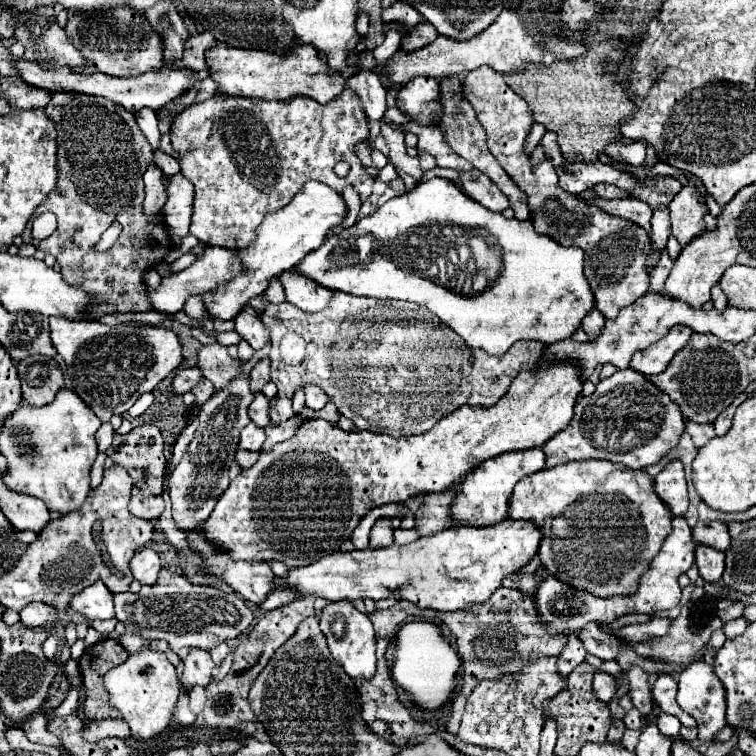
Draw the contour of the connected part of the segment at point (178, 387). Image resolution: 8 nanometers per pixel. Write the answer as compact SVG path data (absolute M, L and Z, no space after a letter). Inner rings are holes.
M192 366L192 368L178 370L176 376L170 380L170 384L176 394L184 394L190 392L198 384L198 380L202 380L202 370L198 366Z

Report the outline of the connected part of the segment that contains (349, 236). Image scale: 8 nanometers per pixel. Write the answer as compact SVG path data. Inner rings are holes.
M432 178L432 180L422 182L416 188L388 200L374 214L364 216L362 220L358 220L354 226L342 230L340 234L332 234L330 238L326 238L326 242L318 250L310 252L294 268L294 272L302 274L302 276L318 282L324 288L334 290L334 292L342 290L342 292L350 292L356 296L370 296L370 298L380 298L380 300L416 302L420 306L428 308L432 314L436 314L460 338L464 338L468 348L484 350L490 356L504 356L510 350L510 346L518 340L538 340L538 342L544 342L546 346L550 346L550 344L566 340L574 334L574 330L580 326L580 320L594 306L594 294L590 290L590 284L584 278L582 260L584 260L582 248L566 248L566 246L554 242L554 238L550 238L546 234L538 234L532 226L532 220L504 218L500 212L486 210L486 206L472 200L452 180ZM466 228L480 228L480 230L470 230L470 234L476 232L476 234L490 236L488 232L492 232L492 238L496 238L498 246L504 252L504 268L500 270L496 282L480 294L468 294L468 292L474 292L474 280L470 280L470 276L466 274L468 266L464 266L460 262L460 258L458 258L458 282L454 276L452 252L456 250L456 244L462 246L468 242ZM368 234L374 240L386 244L386 252L384 254L370 254L368 262L364 262L358 256L356 240L360 236L368 236Z

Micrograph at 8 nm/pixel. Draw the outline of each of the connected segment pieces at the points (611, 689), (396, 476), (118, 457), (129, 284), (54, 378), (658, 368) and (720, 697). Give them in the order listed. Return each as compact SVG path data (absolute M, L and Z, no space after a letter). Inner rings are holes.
M596 672L594 674L594 696L602 702L610 702L616 692L616 680L614 676L606 672Z
M542 358L536 360L534 366L526 366L518 376L516 380L512 382L508 394L504 394L494 406L490 408L472 408L472 406L460 406L458 410L442 416L442 420L422 432L422 434L416 434L416 436L402 436L402 438L394 438L394 436L388 436L388 434L376 434L376 432L368 432L368 430L352 430L352 432L346 432L338 426L334 426L332 422L326 422L326 420L306 420L292 438L284 440L284 442L278 442L272 446L272 450L268 452L260 452L260 458L256 460L254 466L250 466L248 470L242 470L242 474L230 482L228 490L222 494L222 498L218 500L216 508L212 510L210 518L206 520L204 524L204 532L206 532L206 538L210 538L212 544L228 550L232 554L234 560L280 560L284 562L288 568L296 568L296 566L306 566L310 562L316 562L320 560L322 556L328 556L332 552L338 550L338 544L342 544L346 538L350 538L352 530L358 526L360 518L374 506L382 506L382 504L388 504L388 502L406 502L410 496L414 494L428 494L428 492L444 492L452 486L458 486L462 484L462 480L478 466L482 464L484 460L490 460L494 456L500 456L504 452L516 452L516 450L528 450L528 448L540 448L544 446L554 434L566 430L566 426L570 424L572 416L574 416L574 402L578 400L580 392L582 392L582 386L584 386L584 380L580 378L580 362L542 362Z
M144 424L132 428L128 434L114 434L112 446L106 450L106 454L120 464L130 478L134 480L132 498L130 498L130 512L134 512L138 518L154 520L164 512L164 478L166 478L166 458L164 458L164 440L158 426Z
M54 92L52 100L46 106L46 114L58 124L58 186L54 192L50 192L48 200L42 206L38 206L32 220L40 216L42 212L50 210L58 216L58 228L54 230L50 238L34 240L32 226L26 226L22 240L32 242L36 248L52 254L56 262L60 264L62 278L66 278L70 286L82 286L86 294L94 294L102 298L102 302L94 306L96 316L116 314L116 312L122 312L122 314L124 312L148 312L150 298L148 298L148 290L144 282L144 272L160 264L172 248L172 240L170 240L162 212L146 216L146 212L142 210L144 160L152 158L152 146L140 132L134 114L108 98L76 94L76 92ZM114 220L120 222L122 234L118 236L118 240L114 242L110 250L94 254L92 246L98 242L98 236Z
M34 354L32 358L22 358L22 362L18 362L18 376L22 382L22 398L26 404L32 406L44 406L52 402L56 392L64 386L64 374L60 370L60 364L54 358L42 358L40 354Z
M674 326L674 330L670 330L662 340L634 354L630 368L634 366L634 370L640 370L642 374L648 376L660 374L670 364L674 354L678 354L678 350L682 350L688 344L692 334L694 332L686 330L686 326Z
M698 660L680 672L680 676L678 676L678 704L682 706L682 710L686 710L696 720L698 740L706 746L716 744L718 732L726 726L726 690L722 686L720 678L716 678L712 664Z

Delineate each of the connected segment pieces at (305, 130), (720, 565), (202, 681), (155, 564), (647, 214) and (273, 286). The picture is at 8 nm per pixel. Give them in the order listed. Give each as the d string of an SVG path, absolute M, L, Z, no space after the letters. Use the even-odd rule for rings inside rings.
M344 90L338 98L328 104L318 104L312 98L297 96L290 102L258 102L258 98L218 98L192 104L178 114L172 122L172 148L180 154L180 172L194 184L194 212L190 234L194 234L200 242L208 246L222 248L246 248L254 242L254 234L258 226L264 222L266 214L274 210L282 210L288 206L294 194L310 182L318 180L328 184L332 190L342 192L346 184L356 186L362 200L372 194L372 176L364 172L354 144L358 140L366 140L368 122L362 110L358 96L350 90ZM338 160L348 162L352 168L346 178L338 178L334 174L334 164Z
M698 544L696 546L696 566L700 570L700 576L706 582L718 582L724 572L724 552Z
M192 648L184 660L182 688L206 686L212 680L212 668L214 668L214 662L212 662L210 654L206 650Z
M142 548L134 554L132 562L130 562L130 570L134 574L134 578L140 584L154 584L158 578L158 570L160 570L160 556L156 550L152 548Z
M626 198L626 200L590 200L590 202L606 212L610 212L610 214L616 214L620 218L636 222L646 232L650 232L652 210L650 210L650 206L646 206L646 202L632 200L632 198Z
M274 278L274 282L270 282L270 286L264 290L264 298L268 302L272 302L272 304L280 304L280 302L286 300L284 298L284 290L282 290L282 284L280 284L278 278Z

